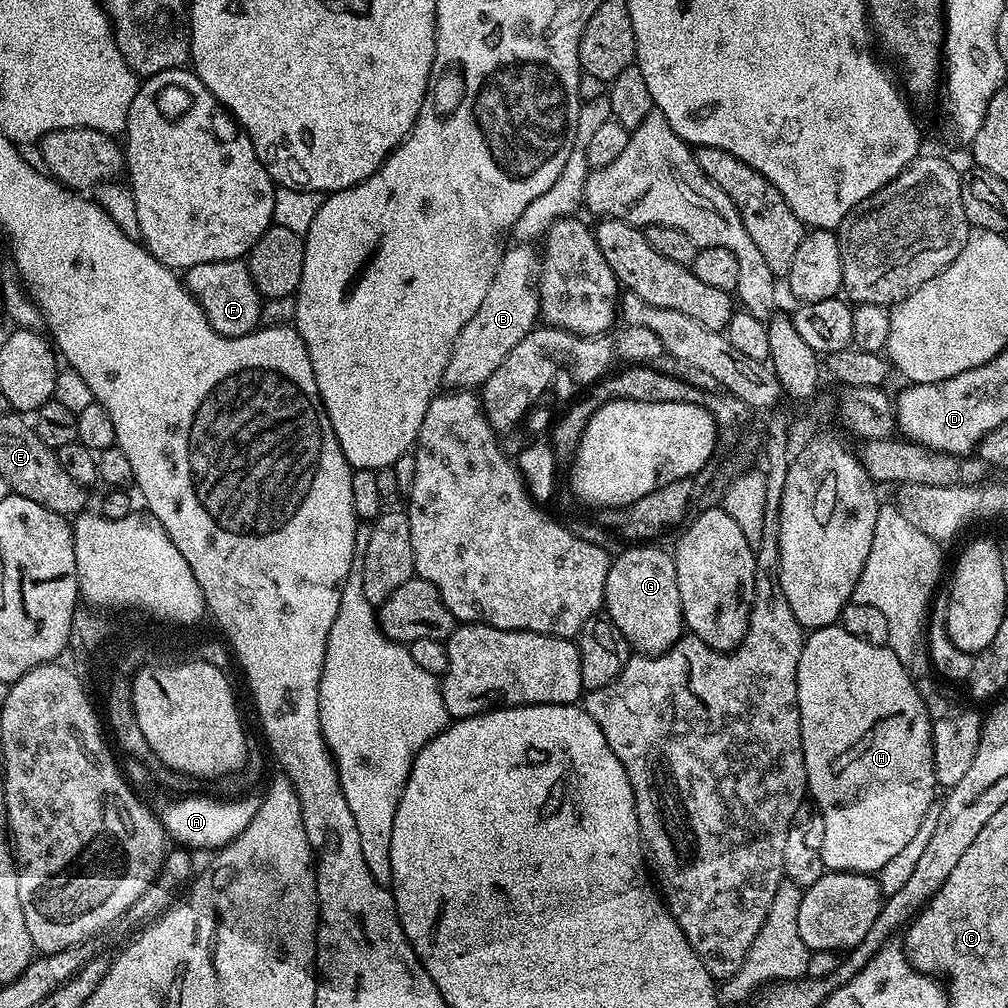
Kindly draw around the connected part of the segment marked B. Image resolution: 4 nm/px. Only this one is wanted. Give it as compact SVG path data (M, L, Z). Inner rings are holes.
M513 243L504 253L498 266L498 274L494 274L494 282L490 282L490 290L486 290L486 299L482 306L476 308L474 318L462 326L462 334L452 343L452 353L444 367L443 383L452 390L476 390L486 383L490 374L506 362L506 354L526 338L526 334L537 327L540 316L540 293L538 291L538 252L531 243Z

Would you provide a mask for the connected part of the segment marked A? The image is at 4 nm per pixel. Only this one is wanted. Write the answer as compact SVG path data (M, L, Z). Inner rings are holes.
M131 758L125 759L125 761L122 764L122 771L128 783L138 786L138 788L140 784L139 791L141 793L149 792L152 795L150 807L164 827L167 839L169 841L176 840L172 842L181 848L189 850L224 848L231 840L236 840L238 834L242 834L242 830L246 830L246 826L250 826L254 814L258 814L261 797L259 795L252 796L256 794L245 794L239 798L213 798L211 795L205 794L205 796L184 796L181 800L171 800L166 793L160 792L148 766Z

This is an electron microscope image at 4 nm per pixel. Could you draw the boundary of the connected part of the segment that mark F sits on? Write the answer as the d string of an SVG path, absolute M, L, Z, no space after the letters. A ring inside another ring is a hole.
M243 259L202 262L187 269L182 279L188 293L196 299L198 306L202 306L210 326L214 326L218 334L239 338L249 336L251 332L261 327L262 297L254 286L254 278L250 278L250 270Z

